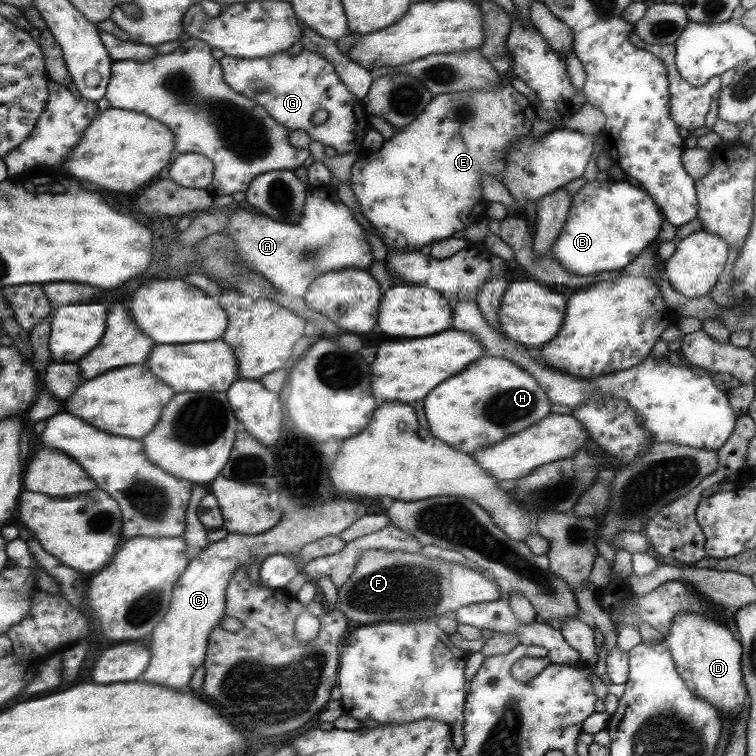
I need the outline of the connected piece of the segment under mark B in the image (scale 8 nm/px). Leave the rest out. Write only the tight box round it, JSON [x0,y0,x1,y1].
[552,180,662,276]

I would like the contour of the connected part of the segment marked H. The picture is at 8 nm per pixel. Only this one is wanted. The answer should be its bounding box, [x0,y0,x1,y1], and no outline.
[424,356,550,454]

